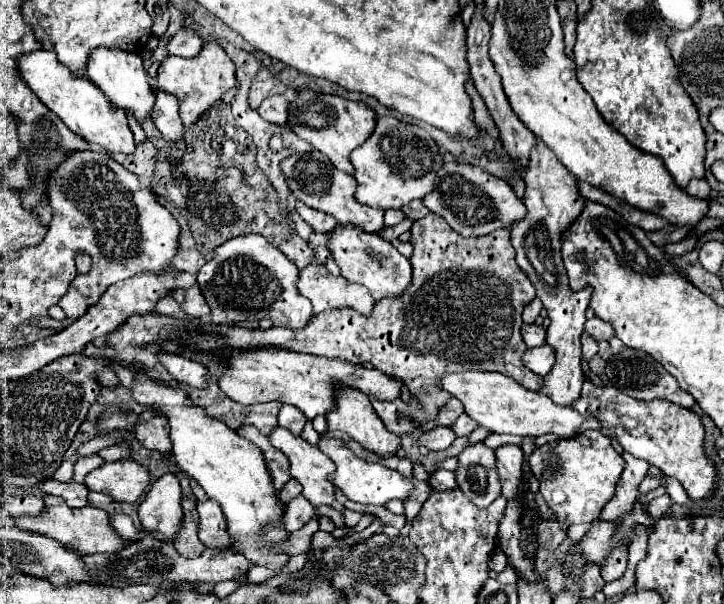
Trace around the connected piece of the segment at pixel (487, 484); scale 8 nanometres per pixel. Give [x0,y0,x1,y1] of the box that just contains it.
[455,441,501,507]

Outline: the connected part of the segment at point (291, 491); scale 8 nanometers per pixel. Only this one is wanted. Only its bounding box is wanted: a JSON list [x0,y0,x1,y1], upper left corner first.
[279,479,301,503]

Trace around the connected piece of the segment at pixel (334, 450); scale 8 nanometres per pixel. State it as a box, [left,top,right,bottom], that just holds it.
[317,435,413,505]

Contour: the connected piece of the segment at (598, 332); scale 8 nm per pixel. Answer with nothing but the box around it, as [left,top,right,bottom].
[585,317,615,341]

